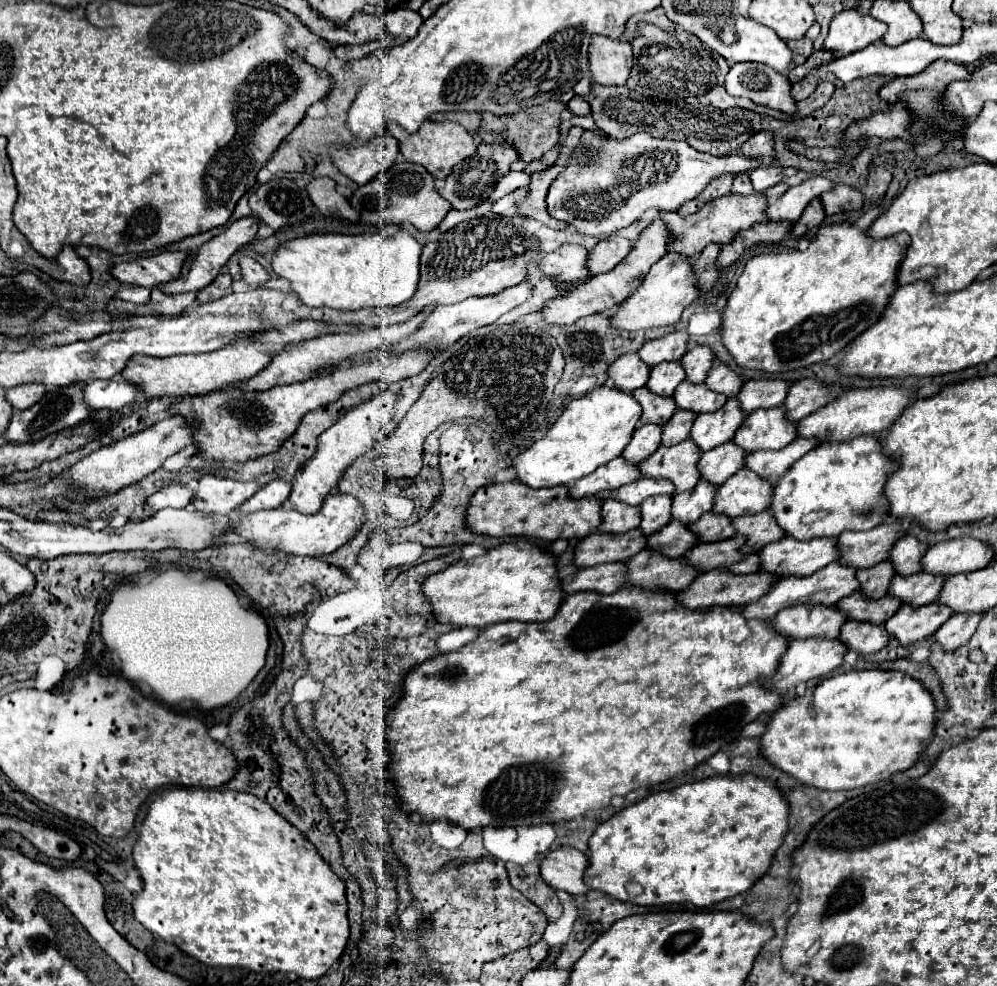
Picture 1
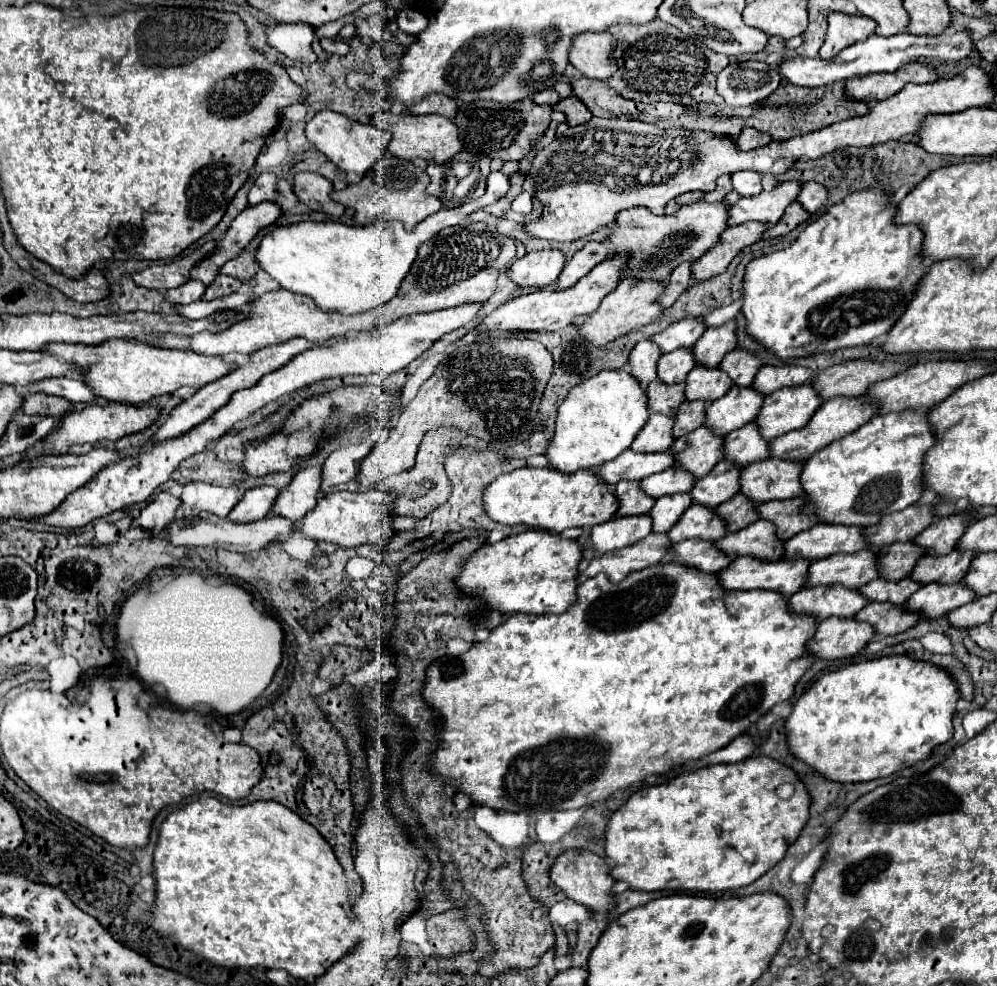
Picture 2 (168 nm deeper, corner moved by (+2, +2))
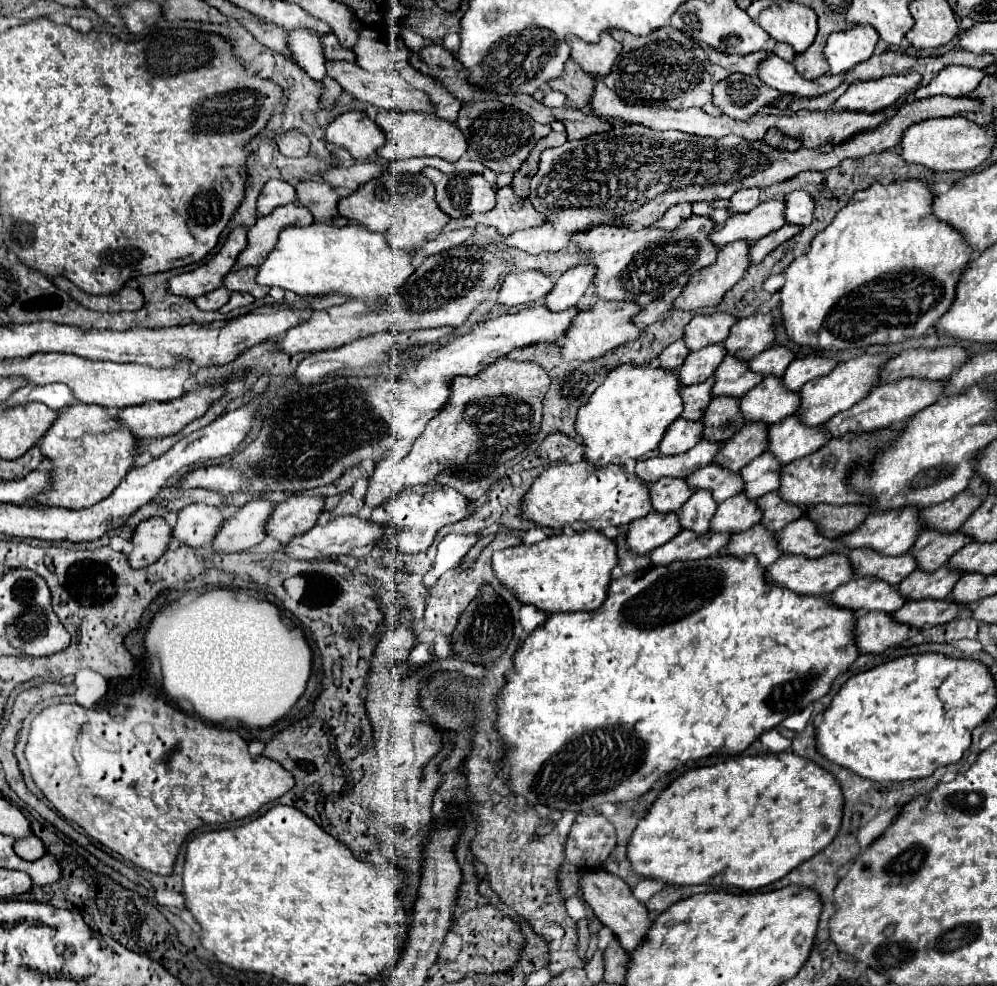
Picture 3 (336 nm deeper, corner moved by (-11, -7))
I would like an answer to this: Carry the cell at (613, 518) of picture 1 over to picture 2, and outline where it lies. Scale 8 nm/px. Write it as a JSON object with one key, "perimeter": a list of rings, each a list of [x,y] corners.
{"perimeter":[[[619,481],[615,485],[615,497],[619,503],[617,517],[629,517],[629,515],[645,515],[653,507],[653,497],[645,497],[641,489],[637,489],[637,481]]]}

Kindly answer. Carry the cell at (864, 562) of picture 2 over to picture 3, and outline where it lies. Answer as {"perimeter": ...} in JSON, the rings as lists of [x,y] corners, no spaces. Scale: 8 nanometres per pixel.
{"perimeter":[[[858,548],[850,552],[850,560],[856,576],[880,578],[892,586],[898,586],[918,566],[910,552],[902,556],[882,556],[870,548]]]}

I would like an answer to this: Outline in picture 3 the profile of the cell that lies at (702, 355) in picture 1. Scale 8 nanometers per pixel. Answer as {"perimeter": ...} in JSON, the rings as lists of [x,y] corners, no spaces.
{"perimeter":[[[754,314],[740,318],[732,328],[730,336],[724,340],[730,356],[750,360],[774,344],[776,330],[772,314]]]}

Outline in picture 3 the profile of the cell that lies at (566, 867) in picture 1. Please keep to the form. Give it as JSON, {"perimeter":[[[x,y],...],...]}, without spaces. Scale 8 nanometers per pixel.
{"perimeter":[[[594,868],[594,870],[588,870],[582,878],[582,894],[584,894],[584,900],[592,906],[594,914],[598,916],[598,920],[608,926],[616,936],[618,936],[618,942],[620,946],[632,954],[644,940],[646,940],[646,934],[652,926],[652,920],[648,918],[648,910],[644,904],[640,904],[630,886],[626,882],[622,882],[620,878],[616,878],[614,874],[608,874],[600,868]]]}

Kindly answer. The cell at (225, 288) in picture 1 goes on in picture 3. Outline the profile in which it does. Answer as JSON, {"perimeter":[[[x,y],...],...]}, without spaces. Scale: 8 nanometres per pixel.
{"perimeter":[[[232,292],[232,296],[230,296],[230,302],[226,304],[226,306],[222,306],[222,314],[228,314],[228,312],[232,312],[232,310],[236,310],[236,308],[242,308],[242,306],[248,306],[248,304],[252,304],[254,302],[254,298],[250,296],[250,294],[240,294],[240,292]]]}

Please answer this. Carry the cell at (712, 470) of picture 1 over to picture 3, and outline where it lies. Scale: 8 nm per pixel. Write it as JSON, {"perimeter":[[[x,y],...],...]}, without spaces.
{"perimeter":[[[788,416],[782,422],[770,426],[770,452],[782,462],[804,458],[824,446],[832,436],[822,426],[806,426],[798,416]]]}

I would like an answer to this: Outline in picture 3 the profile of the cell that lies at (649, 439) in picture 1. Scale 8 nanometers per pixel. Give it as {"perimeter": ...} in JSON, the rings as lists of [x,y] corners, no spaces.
{"perimeter":[[[676,418],[660,442],[660,452],[666,456],[688,452],[702,440],[702,432],[704,432],[704,424],[700,420],[692,422],[686,418]]]}

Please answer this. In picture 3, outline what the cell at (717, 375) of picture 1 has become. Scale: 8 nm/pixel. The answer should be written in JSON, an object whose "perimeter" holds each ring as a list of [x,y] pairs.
{"perimeter":[[[772,346],[750,360],[750,368],[764,376],[784,376],[788,364],[794,360],[794,352],[786,346]]]}

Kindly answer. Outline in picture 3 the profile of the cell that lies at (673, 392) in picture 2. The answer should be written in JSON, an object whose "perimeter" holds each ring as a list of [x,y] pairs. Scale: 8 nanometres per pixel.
{"perimeter":[[[710,376],[708,380],[704,380],[700,384],[680,388],[680,394],[684,400],[682,418],[700,420],[704,416],[710,400],[712,400],[712,386],[714,386],[714,376]]]}

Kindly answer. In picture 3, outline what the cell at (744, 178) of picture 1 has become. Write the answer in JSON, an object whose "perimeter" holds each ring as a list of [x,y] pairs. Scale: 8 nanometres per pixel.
{"perimeter":[[[716,200],[716,202],[694,202],[692,204],[692,214],[694,216],[708,216],[714,208],[724,208],[726,200]]]}

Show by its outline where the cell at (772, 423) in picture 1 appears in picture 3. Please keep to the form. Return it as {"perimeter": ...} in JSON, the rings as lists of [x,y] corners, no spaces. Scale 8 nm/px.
{"perimeter":[[[862,354],[856,358],[850,358],[848,362],[840,362],[830,374],[822,376],[822,378],[814,378],[808,384],[804,384],[800,390],[800,398],[802,398],[802,404],[798,408],[800,420],[806,426],[818,426],[818,424],[828,422],[834,414],[848,410],[850,406],[854,406],[856,402],[866,398],[870,394],[870,390],[874,386],[878,386],[880,368],[890,358],[892,358],[890,354]]]}

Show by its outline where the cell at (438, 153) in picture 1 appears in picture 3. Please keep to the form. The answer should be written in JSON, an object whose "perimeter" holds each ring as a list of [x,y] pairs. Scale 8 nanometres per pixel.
{"perimeter":[[[380,110],[376,114],[376,124],[386,134],[386,144],[378,152],[382,158],[388,158],[388,160],[406,160],[414,156],[438,156],[446,162],[456,162],[466,152],[464,134],[452,122],[442,120],[436,114]]]}

